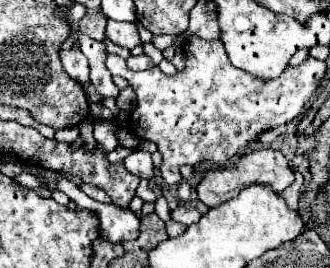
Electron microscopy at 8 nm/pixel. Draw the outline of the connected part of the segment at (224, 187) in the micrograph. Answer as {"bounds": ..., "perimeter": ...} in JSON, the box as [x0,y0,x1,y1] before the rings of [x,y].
{"bounds":[197,150,295,208],"perimeter":[[[259,150],[259,152],[251,152],[247,156],[243,156],[237,164],[233,164],[231,168],[225,168],[225,170],[211,170],[203,176],[201,184],[197,186],[197,196],[199,200],[207,206],[207,208],[213,208],[213,206],[219,206],[221,202],[237,196],[245,186],[251,186],[251,184],[267,184],[271,186],[277,194],[281,194],[291,182],[295,180],[293,176],[293,170],[289,168],[289,162],[287,158],[279,152],[279,150]]]}

